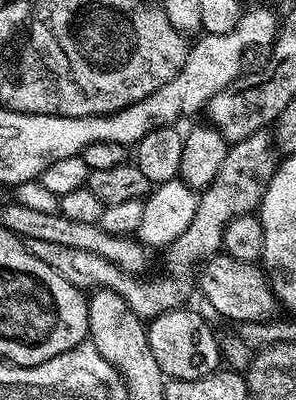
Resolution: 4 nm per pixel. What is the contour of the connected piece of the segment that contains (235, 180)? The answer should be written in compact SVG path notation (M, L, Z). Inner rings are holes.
M268 130L251 133L251 137L230 146L227 157L223 157L223 166L220 167L219 173L215 173L215 181L211 181L211 185L200 192L197 212L191 225L187 225L185 232L175 237L175 241L169 244L164 252L173 279L161 279L158 283L141 283L145 281L126 275L103 257L87 253L83 249L67 249L67 245L54 245L52 241L29 238L24 240L25 248L79 288L104 289L119 293L139 318L148 321L184 304L181 302L189 291L189 274L192 271L194 274L195 264L210 259L222 250L221 238L227 223L240 215L252 215L260 208L261 198L267 193L271 177L276 173L278 166L279 152Z

